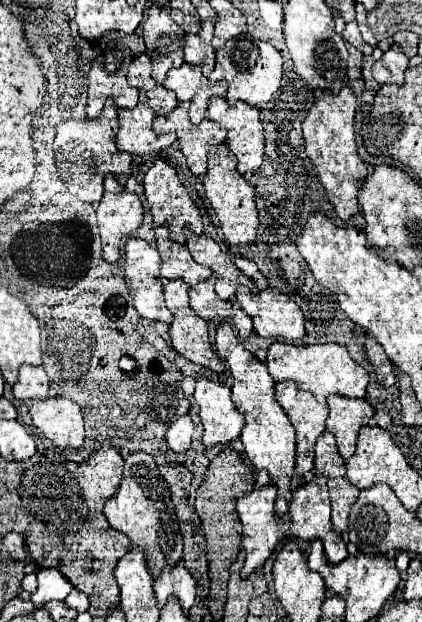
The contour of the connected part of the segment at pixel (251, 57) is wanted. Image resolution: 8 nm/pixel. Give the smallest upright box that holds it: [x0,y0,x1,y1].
[208,46,282,108]

